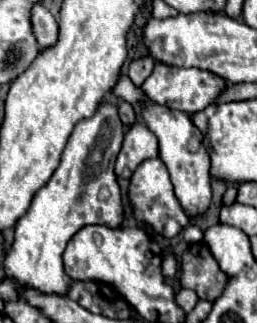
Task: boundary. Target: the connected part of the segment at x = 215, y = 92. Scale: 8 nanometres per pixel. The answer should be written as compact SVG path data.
M155 64L155 70L143 82L141 92L145 92L145 96L149 96L149 100L153 100L155 104L163 104L167 108L175 108L175 110L193 114L213 104L223 88L225 88L225 80L211 72L203 72L197 68L175 68L175 66Z

